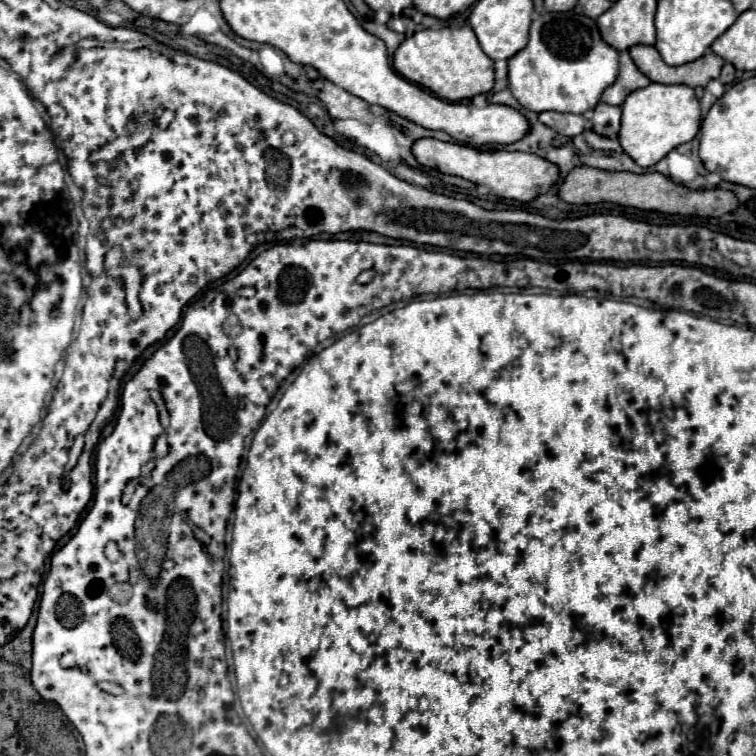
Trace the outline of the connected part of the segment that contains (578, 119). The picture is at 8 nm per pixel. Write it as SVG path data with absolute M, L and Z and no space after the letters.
M544 111L544 113L538 115L538 119L546 127L550 127L550 129L554 129L560 135L566 135L566 137L574 137L574 135L578 135L578 133L584 131L584 117L582 115Z

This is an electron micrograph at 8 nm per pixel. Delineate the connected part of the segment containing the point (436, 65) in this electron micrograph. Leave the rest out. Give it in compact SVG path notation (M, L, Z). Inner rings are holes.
M470 25L416 31L412 37L404 39L394 53L394 67L408 81L426 87L448 101L472 99L494 87L494 61L482 51Z

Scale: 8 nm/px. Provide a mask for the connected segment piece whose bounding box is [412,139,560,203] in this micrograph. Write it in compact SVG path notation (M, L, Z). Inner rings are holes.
M420 139L412 147L414 157L418 159L420 165L438 169L440 173L448 175L458 175L464 177L476 185L486 185L490 187L498 197L502 199L516 199L522 203L532 201L534 197L546 193L552 189L560 177L558 165L550 163L548 159L542 159L534 153L520 153L520 151L480 151L468 145L460 143L444 143L436 139Z

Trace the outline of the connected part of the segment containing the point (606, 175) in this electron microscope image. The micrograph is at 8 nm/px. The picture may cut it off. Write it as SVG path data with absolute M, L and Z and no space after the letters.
M576 167L568 173L560 187L560 199L566 203L616 203L626 207L636 207L644 211L660 213L678 213L678 215L700 215L700 217L722 217L732 213L738 207L738 197L732 191L710 189L710 191L692 191L684 185L674 183L662 173L628 173L628 171L602 171L594 167Z

